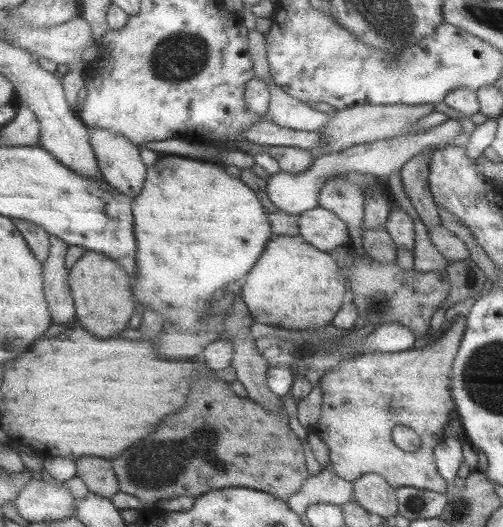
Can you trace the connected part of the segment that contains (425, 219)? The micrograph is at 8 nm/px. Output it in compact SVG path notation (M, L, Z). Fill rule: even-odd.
M459 134L453 142L447 142L447 144L441 144L441 146L427 147L425 152L417 154L402 168L405 192L407 192L412 205L416 208L420 219L428 229L441 227L443 223L429 182L433 153L437 153L439 149L449 149L449 146L465 147L469 144L469 141L469 136Z

